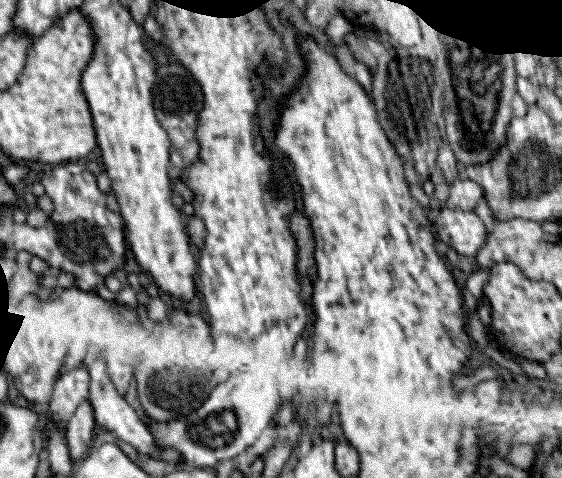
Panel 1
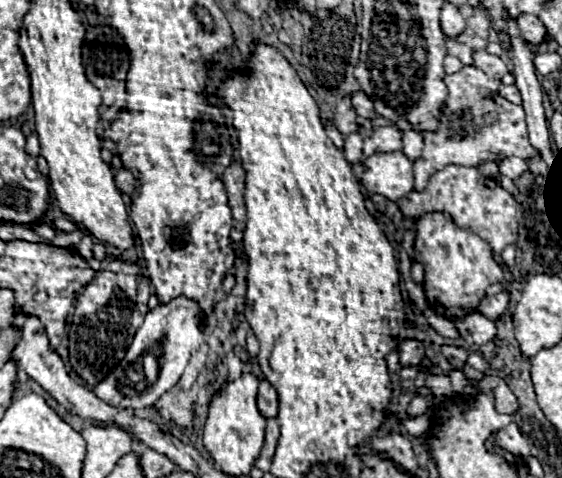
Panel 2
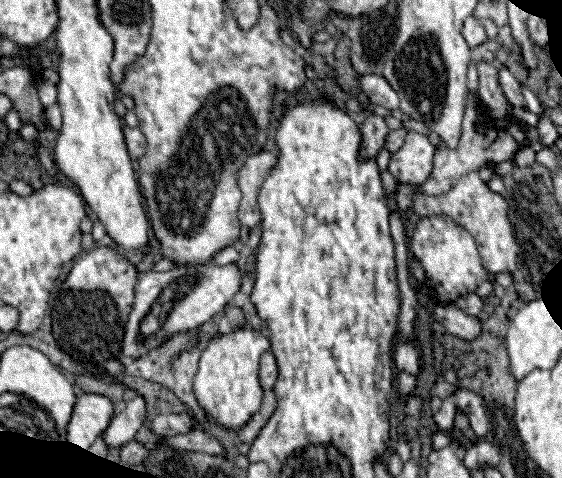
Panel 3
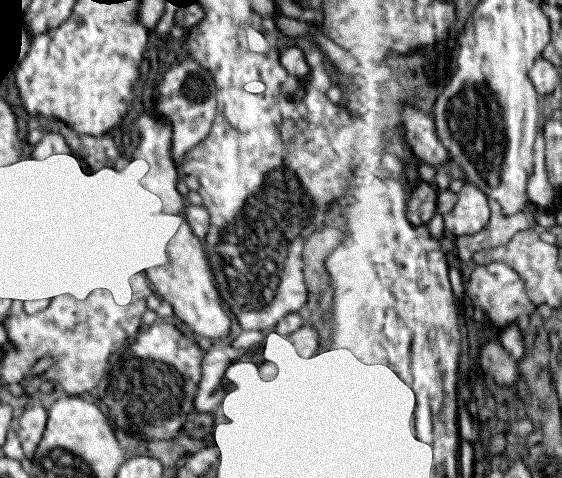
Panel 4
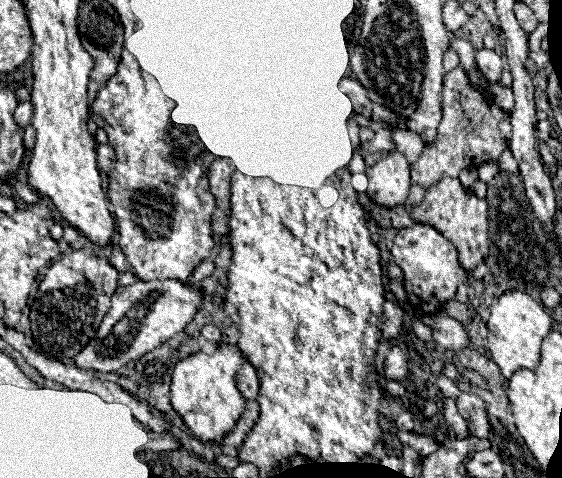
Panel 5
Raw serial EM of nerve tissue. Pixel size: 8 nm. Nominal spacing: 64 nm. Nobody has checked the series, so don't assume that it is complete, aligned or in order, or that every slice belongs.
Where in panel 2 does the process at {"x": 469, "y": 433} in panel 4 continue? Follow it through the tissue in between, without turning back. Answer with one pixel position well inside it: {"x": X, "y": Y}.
{"x": 412, "y": 353}

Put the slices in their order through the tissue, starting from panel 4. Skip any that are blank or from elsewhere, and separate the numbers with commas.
4, 3, 5, 2, 1

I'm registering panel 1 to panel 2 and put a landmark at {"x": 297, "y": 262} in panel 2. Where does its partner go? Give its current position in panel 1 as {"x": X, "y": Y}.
{"x": 363, "y": 309}

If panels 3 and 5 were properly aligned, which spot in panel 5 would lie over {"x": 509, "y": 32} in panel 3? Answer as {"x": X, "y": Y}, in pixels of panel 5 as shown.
{"x": 493, "y": 16}

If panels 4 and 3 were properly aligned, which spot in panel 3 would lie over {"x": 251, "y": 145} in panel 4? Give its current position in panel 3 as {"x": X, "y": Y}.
{"x": 189, "y": 65}

